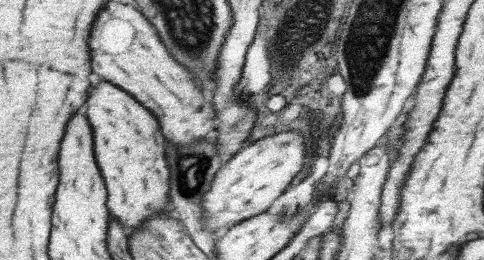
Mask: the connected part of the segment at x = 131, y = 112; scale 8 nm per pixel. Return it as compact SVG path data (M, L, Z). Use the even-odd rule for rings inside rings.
M96 77L85 109L95 132L96 160L107 182L109 192L107 205L111 210L111 216L116 216L116 220L130 234L134 230L140 230L152 216L158 216L162 212L171 212L175 215L170 202L172 181L170 181L170 163L166 157L168 141L164 136L159 118L128 91L99 77Z

